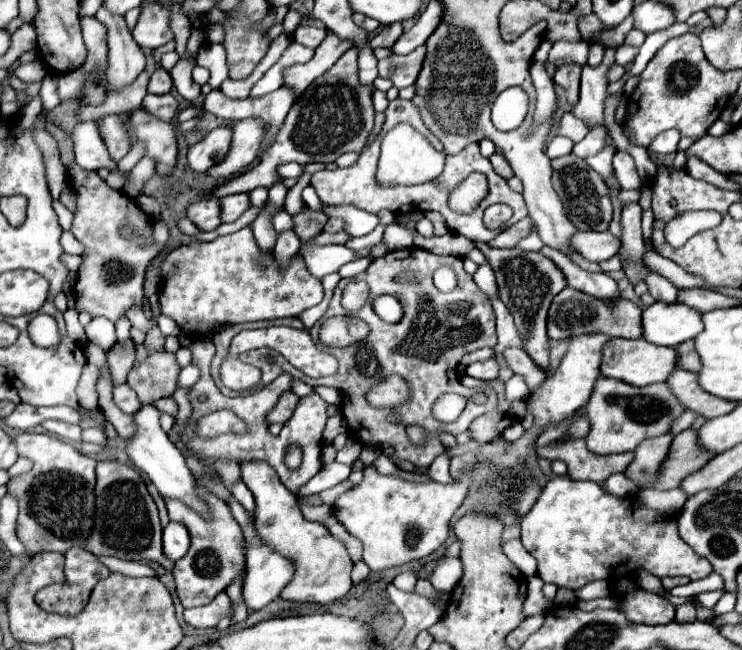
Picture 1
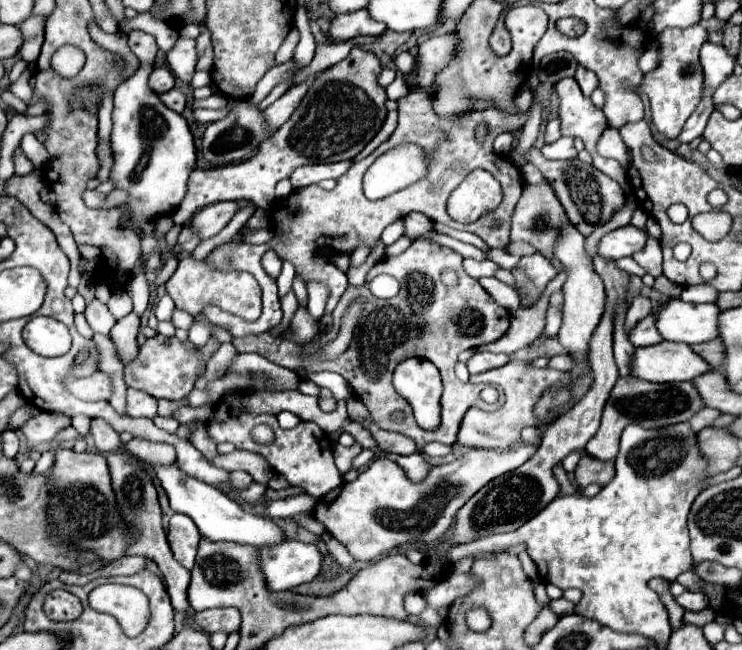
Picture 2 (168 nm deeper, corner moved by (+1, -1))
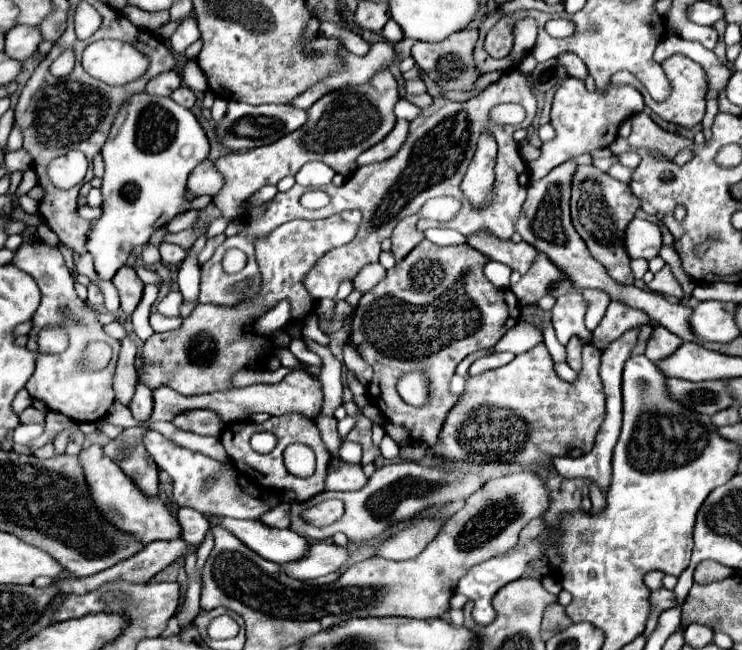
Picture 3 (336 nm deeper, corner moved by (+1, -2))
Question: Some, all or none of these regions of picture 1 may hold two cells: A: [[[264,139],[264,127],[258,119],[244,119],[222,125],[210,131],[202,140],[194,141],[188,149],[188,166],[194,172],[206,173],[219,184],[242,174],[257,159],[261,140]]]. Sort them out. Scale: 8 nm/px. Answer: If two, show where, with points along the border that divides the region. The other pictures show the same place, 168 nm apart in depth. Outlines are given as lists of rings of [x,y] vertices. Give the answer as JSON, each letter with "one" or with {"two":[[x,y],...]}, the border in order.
{"A":{"two":[[232,124],[230,144],[226,153],[222,159],[212,165],[206,172]]}}

